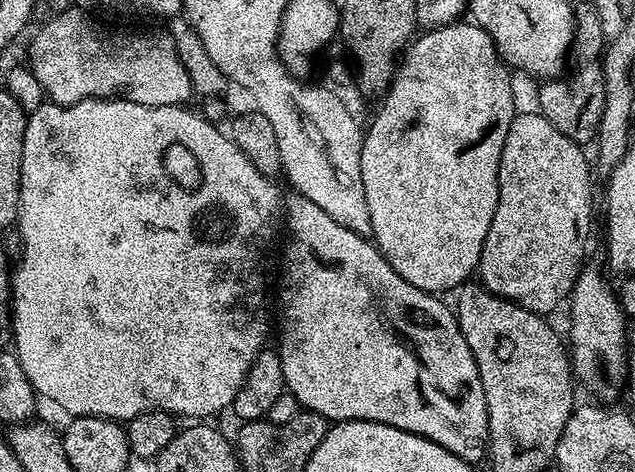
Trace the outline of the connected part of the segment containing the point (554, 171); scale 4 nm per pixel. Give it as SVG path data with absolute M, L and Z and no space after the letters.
M534 110L527 111L524 113L516 114L514 121L509 125L509 133L505 133L505 145L501 149L501 161L499 162L499 200L497 201L497 209L493 213L493 225L489 225L489 233L485 237L485 245L481 249L481 257L479 258L479 266L477 268L477 279L482 286L486 287L487 290L492 291L495 295L500 295L502 299L511 299L515 303L520 303L525 309L530 311L537 311L540 313L548 313L554 311L570 296L571 291L574 289L574 283L578 279L579 272L583 270L585 266L585 260L583 258L587 255L587 238L591 235L591 169L593 173L593 167L590 163L587 164L587 155L580 144L575 143L569 137L565 137L565 133L560 133L558 129L553 129L553 125L549 125L549 121L544 115L536 113Z

